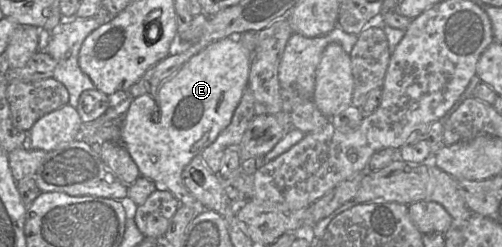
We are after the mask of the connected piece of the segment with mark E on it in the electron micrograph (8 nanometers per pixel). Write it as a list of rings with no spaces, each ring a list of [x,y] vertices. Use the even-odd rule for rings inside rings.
[[[237,37],[210,43],[155,92],[133,99],[125,114],[119,142],[137,165],[140,176],[153,181],[157,190],[168,189],[180,204],[194,207],[196,214],[206,209],[184,185],[182,171],[230,124],[248,87],[250,63],[251,53]],[[155,112],[159,115],[157,122],[151,118]]]

